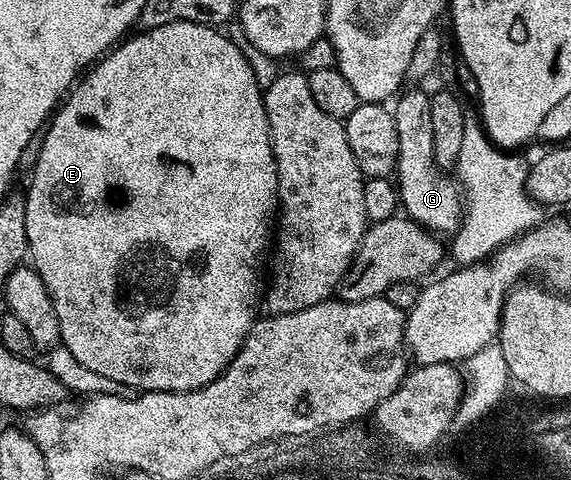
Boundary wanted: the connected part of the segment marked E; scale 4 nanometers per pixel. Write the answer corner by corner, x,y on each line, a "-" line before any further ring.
176,21
168,25
160,25
151,31
139,30
138,35
131,34
129,37
123,38
113,50
103,55
79,78
69,94
65,96
61,106
53,112
52,118
41,136
41,139
43,138
42,148
38,151
38,160
35,158
32,163
32,174
28,179
30,188
25,188
24,191
26,196
26,228
30,242
28,255
31,260
34,258
32,266
44,281
44,285
48,289
48,297
52,297
52,309
56,309
56,321
60,321
61,346
67,347
88,369
100,373
100,377
108,377
108,381
120,381
120,385
138,393
147,391
195,391
211,383
236,357
236,353
242,347
242,342
246,340
252,329
254,320
259,318
258,305
260,309
260,304
264,299
264,272
268,267
268,248
272,243
272,220
278,211
276,157
272,153
268,119
265,116
263,88
260,85
258,87
258,79
254,76
254,67
246,60
245,53
228,36
221,35
218,31
221,30
214,25
193,23
192,21

